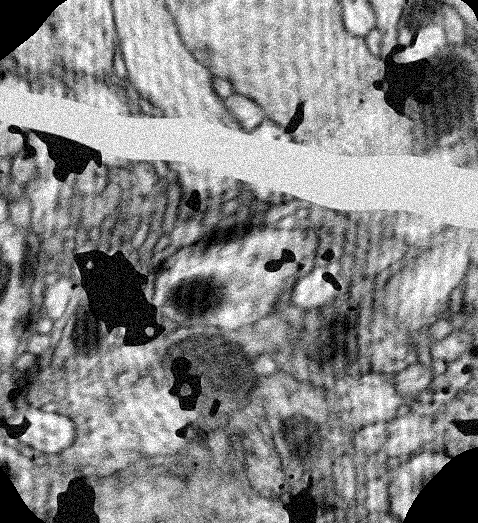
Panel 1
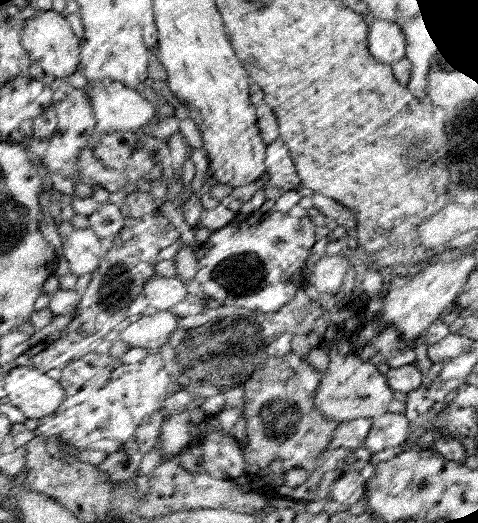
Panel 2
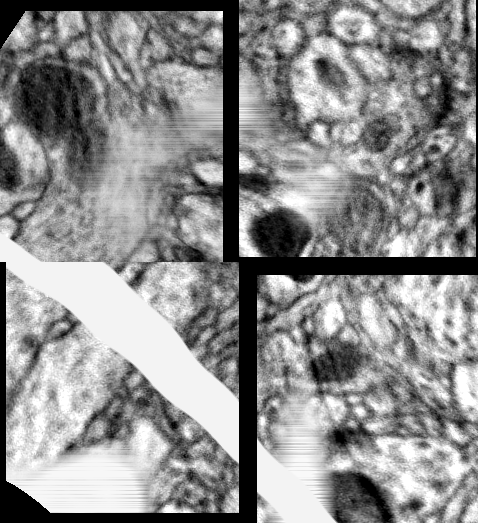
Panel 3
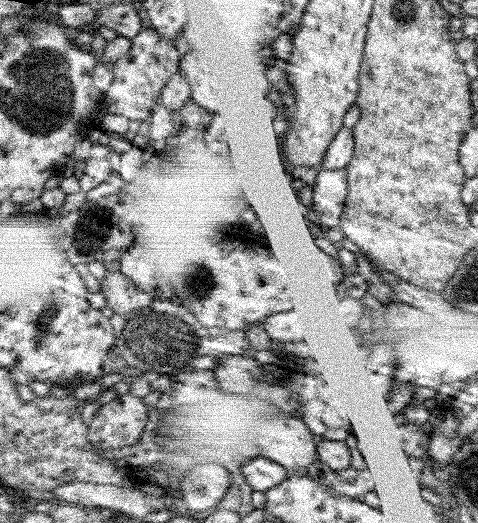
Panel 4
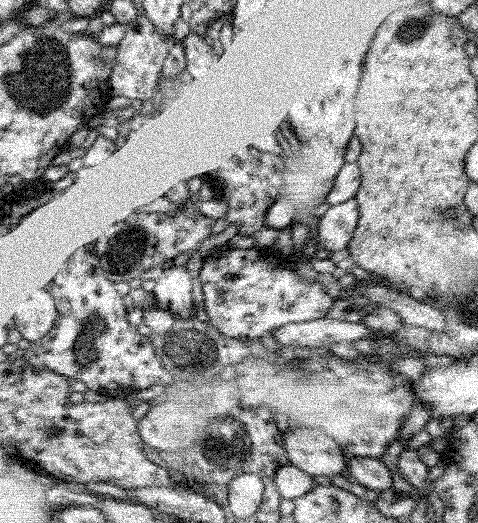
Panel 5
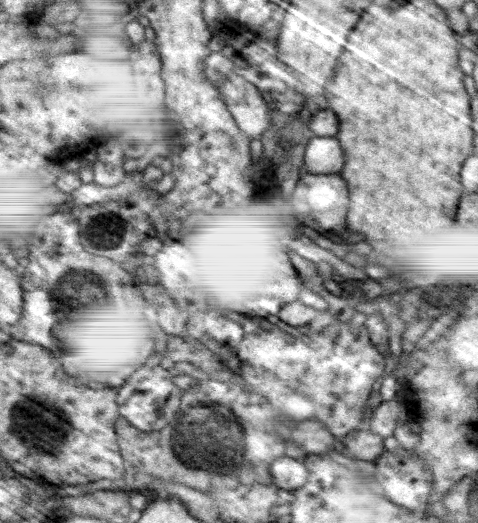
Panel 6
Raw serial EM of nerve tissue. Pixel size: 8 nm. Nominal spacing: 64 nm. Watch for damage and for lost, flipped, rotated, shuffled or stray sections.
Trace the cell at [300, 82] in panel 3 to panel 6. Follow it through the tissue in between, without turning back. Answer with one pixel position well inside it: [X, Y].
[313, 437]

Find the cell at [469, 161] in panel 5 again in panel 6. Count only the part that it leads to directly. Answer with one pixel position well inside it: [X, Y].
[477, 176]

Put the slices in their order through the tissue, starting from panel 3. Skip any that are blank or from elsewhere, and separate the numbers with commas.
3, 2, 1, 4, 5, 6

